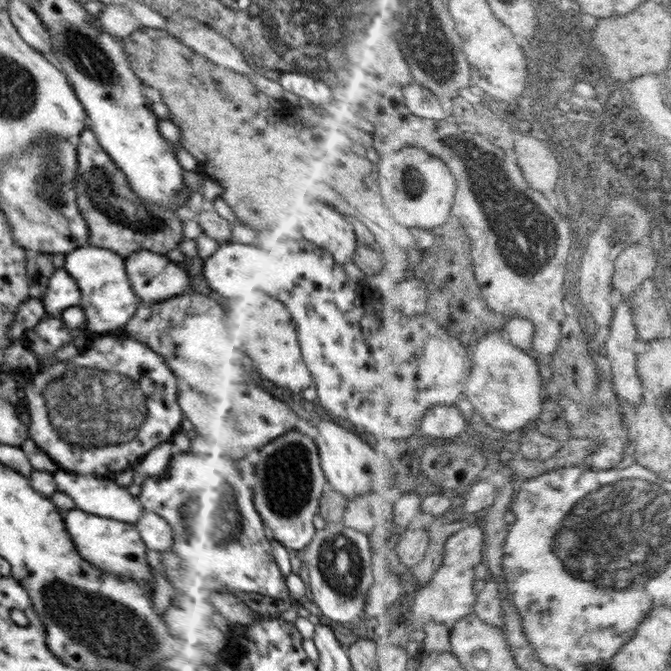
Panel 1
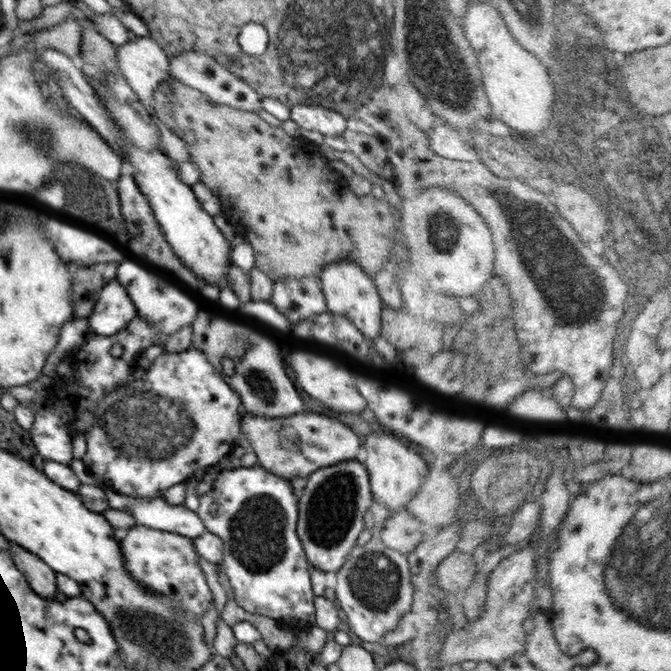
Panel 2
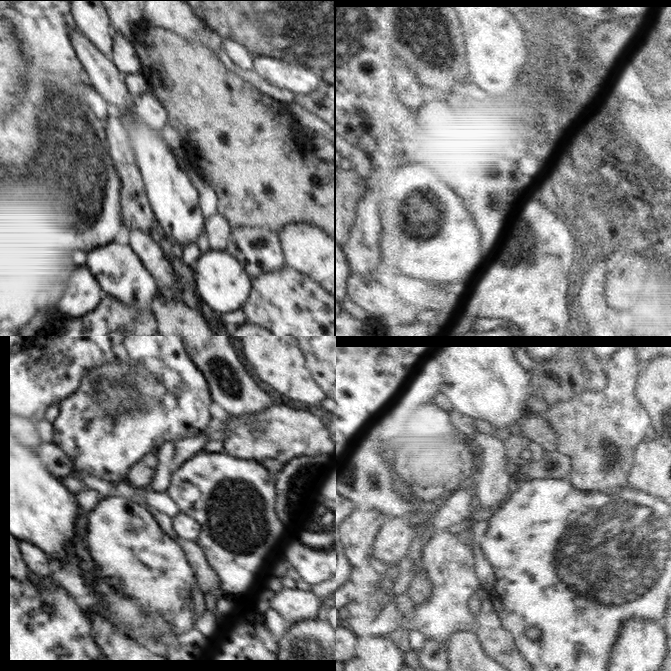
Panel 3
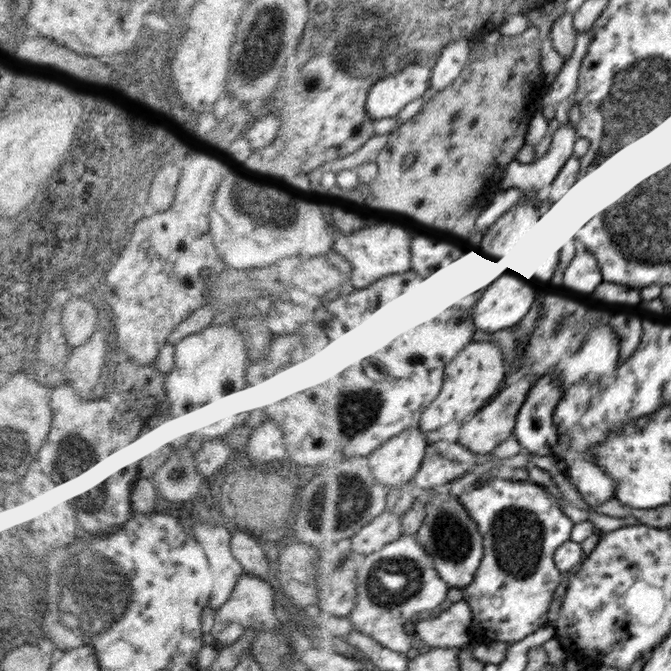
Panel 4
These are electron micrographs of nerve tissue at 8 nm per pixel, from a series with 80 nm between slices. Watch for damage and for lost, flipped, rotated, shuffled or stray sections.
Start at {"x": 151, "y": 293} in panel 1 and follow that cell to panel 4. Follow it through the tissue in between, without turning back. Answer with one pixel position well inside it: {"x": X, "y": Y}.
{"x": 579, "y": 279}

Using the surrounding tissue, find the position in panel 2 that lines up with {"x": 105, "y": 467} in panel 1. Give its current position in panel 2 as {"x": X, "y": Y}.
{"x": 161, "y": 485}

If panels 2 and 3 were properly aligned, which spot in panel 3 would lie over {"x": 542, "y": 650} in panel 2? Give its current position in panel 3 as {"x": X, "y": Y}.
{"x": 485, "y": 624}

